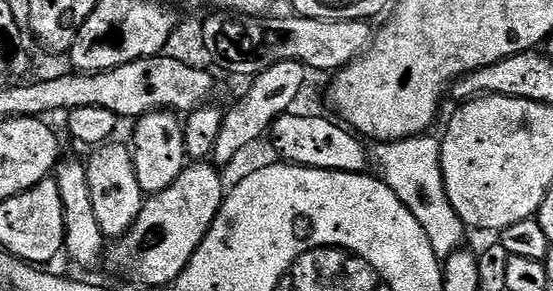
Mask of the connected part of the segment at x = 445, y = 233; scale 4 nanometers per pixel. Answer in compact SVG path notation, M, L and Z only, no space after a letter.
M423 135L403 141L378 143L373 146L372 157L376 165L382 168L381 180L392 187L392 191L406 204L408 211L416 215L420 227L424 227L432 243L432 251L436 251L438 258L445 259L459 252L463 248L462 240L468 234L468 226L462 222L460 215L456 215L444 187L441 140L434 135Z

